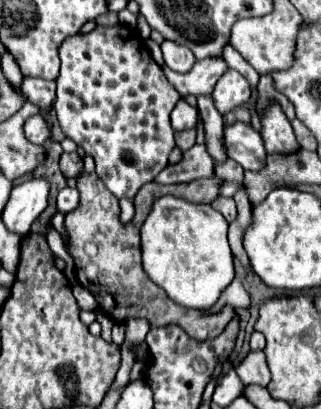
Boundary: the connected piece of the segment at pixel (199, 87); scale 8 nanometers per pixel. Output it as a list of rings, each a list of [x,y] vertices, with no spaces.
[[[200,60],[194,64],[194,68],[186,74],[178,74],[170,68],[164,68],[168,82],[180,92],[180,96],[208,96],[212,94],[214,84],[218,78],[226,72],[224,60]]]

